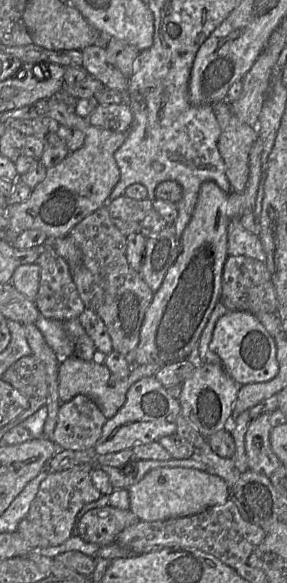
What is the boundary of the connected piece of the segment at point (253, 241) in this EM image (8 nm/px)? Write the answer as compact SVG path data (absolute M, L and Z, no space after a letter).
M239 218L231 220L228 225L227 251L229 256L242 255L263 263L266 261L259 236L245 230Z

